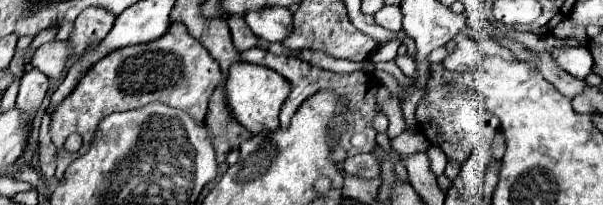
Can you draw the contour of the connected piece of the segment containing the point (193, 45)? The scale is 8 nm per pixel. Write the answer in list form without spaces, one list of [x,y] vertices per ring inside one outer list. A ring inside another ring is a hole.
[[[174,21],[168,31],[154,43],[122,47],[108,53],[82,75],[74,91],[62,103],[58,103],[54,113],[50,115],[50,137],[52,143],[58,147],[56,177],[62,179],[66,167],[90,149],[96,125],[106,115],[114,111],[138,109],[152,101],[160,101],[170,107],[188,111],[196,121],[204,121],[210,95],[220,81],[222,73],[218,63],[204,49],[204,45],[188,33],[186,25],[182,25],[180,21]],[[72,133],[82,135],[82,147],[76,153],[64,151],[64,141]]]

